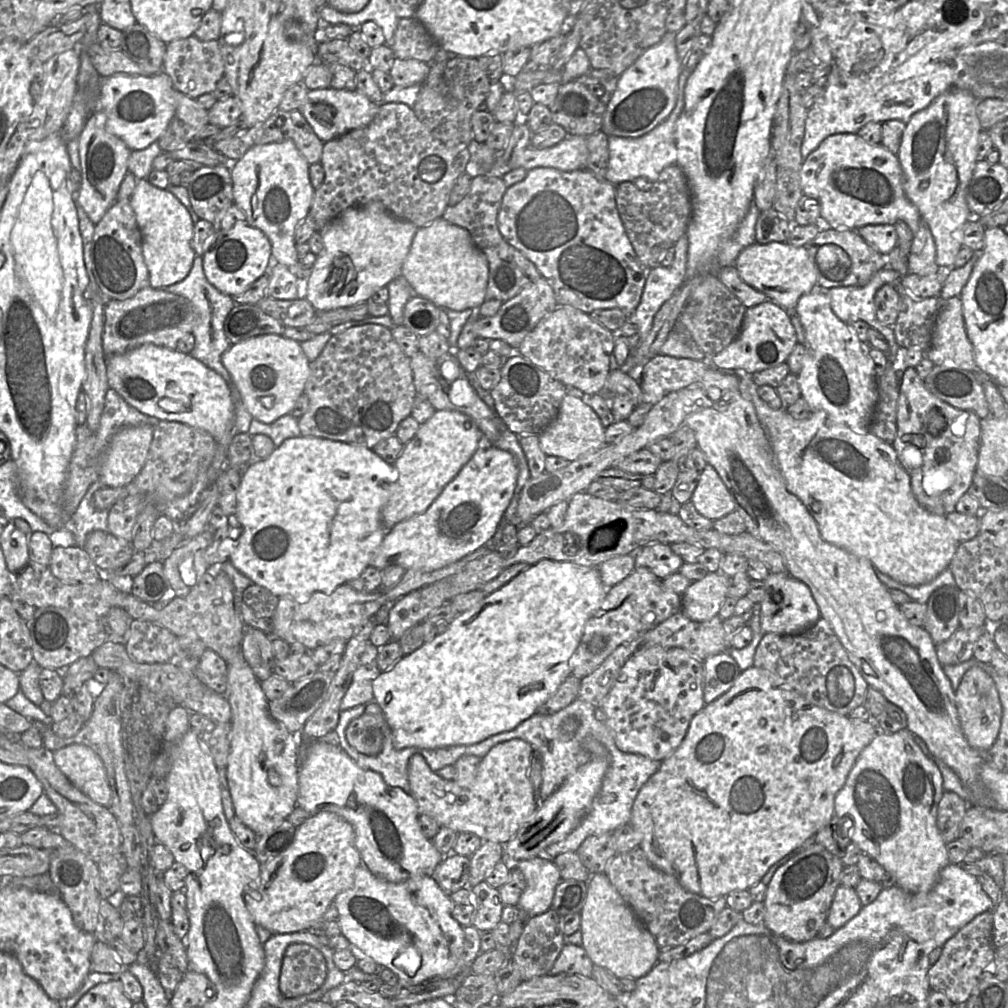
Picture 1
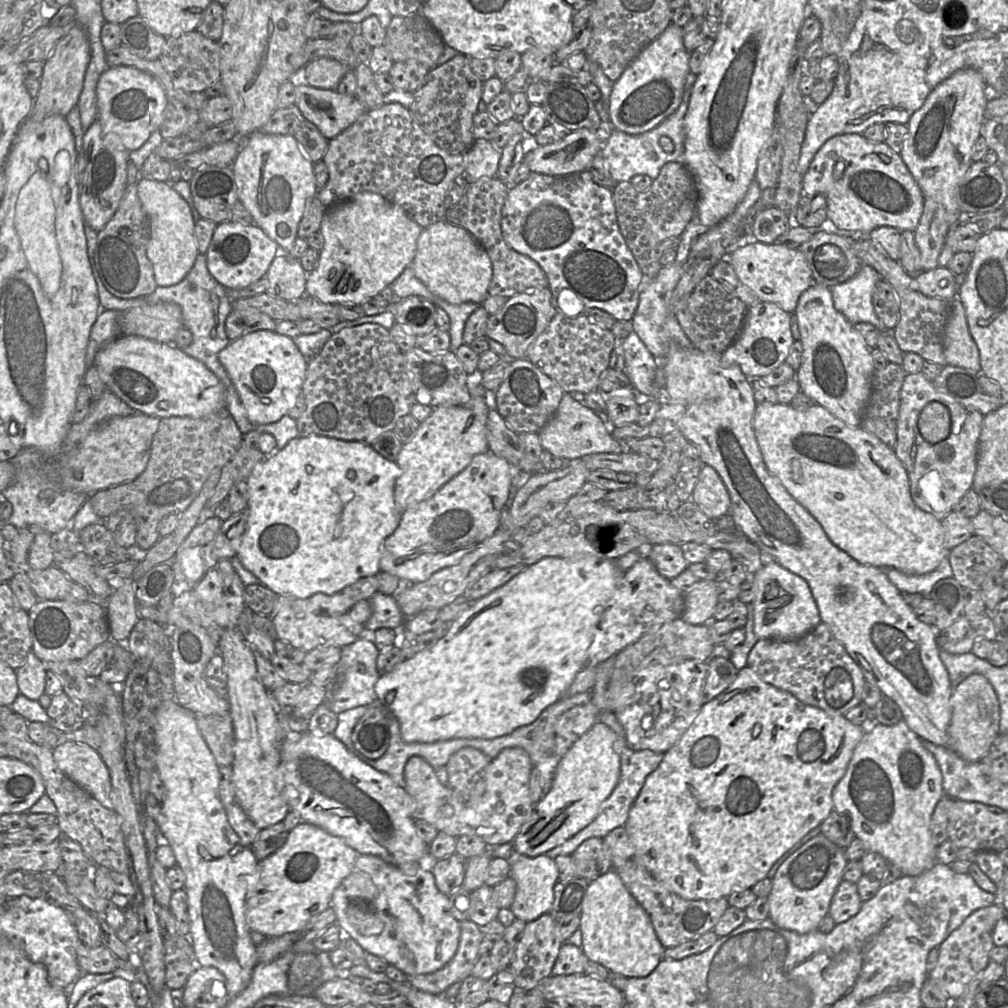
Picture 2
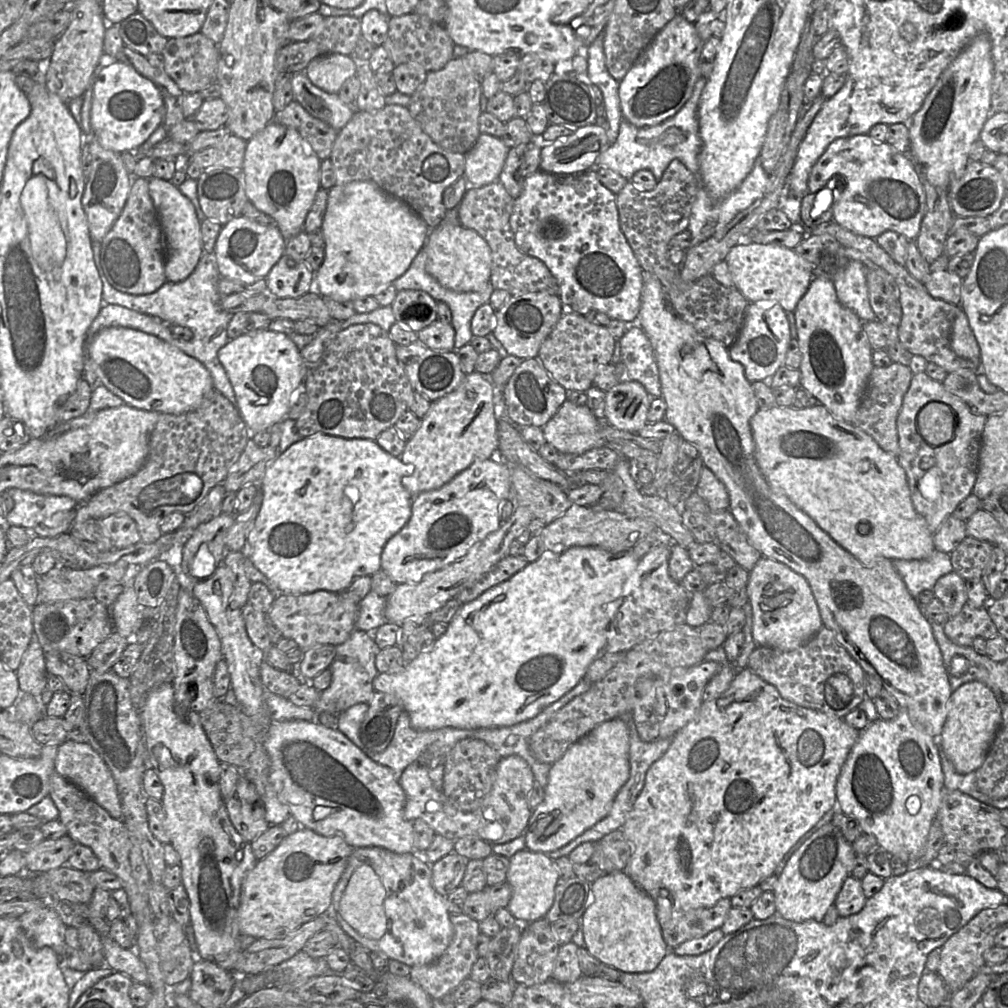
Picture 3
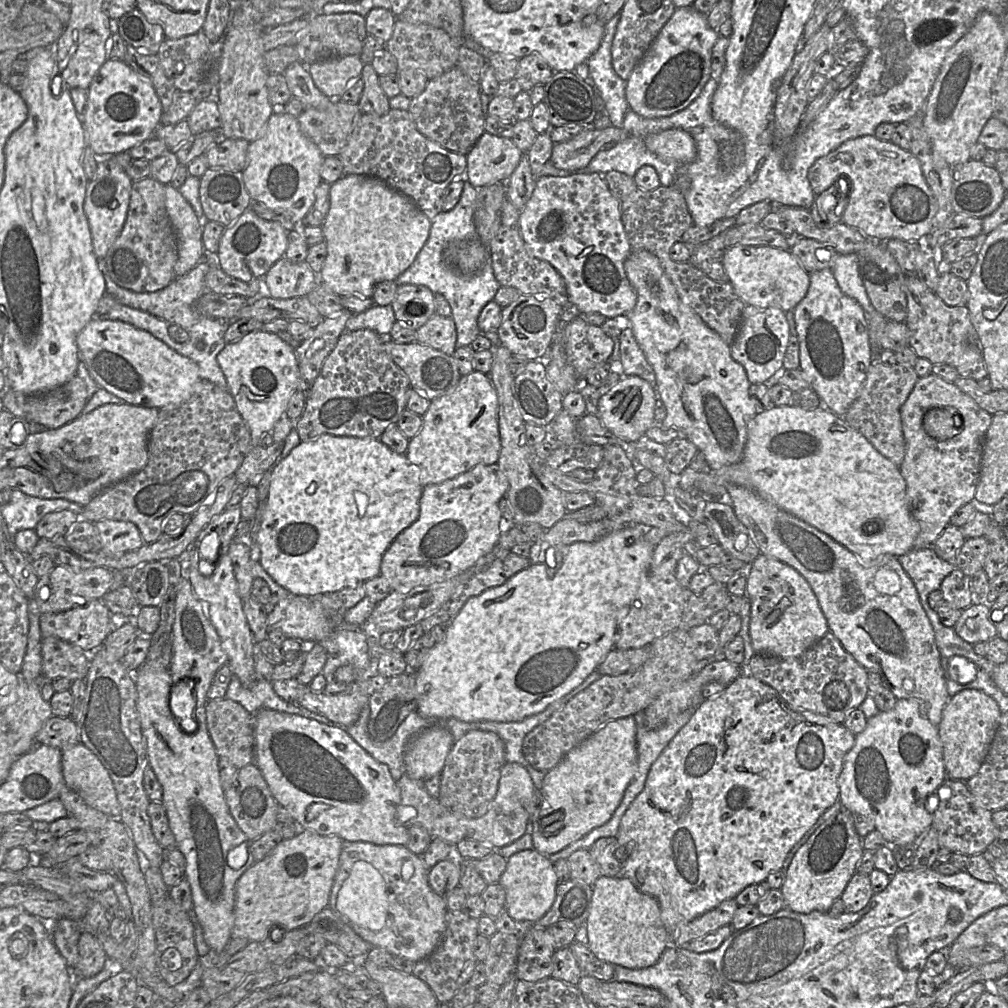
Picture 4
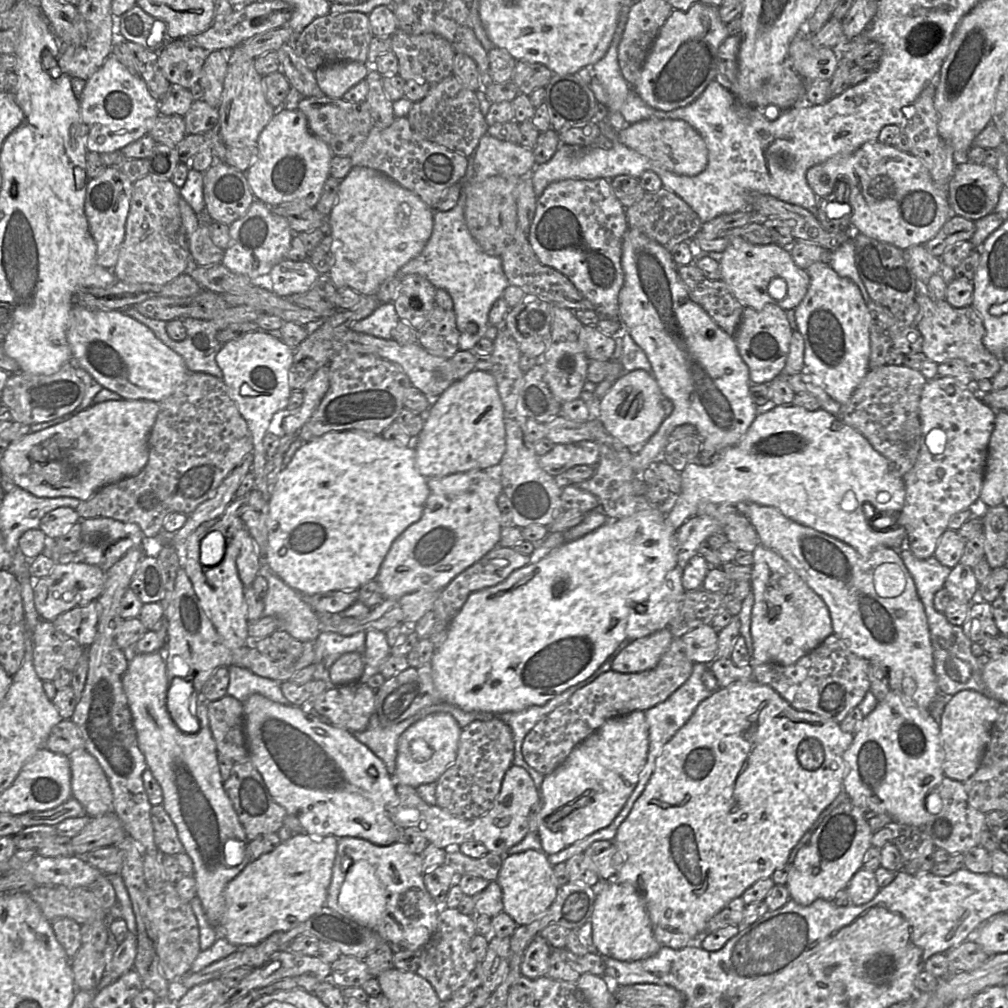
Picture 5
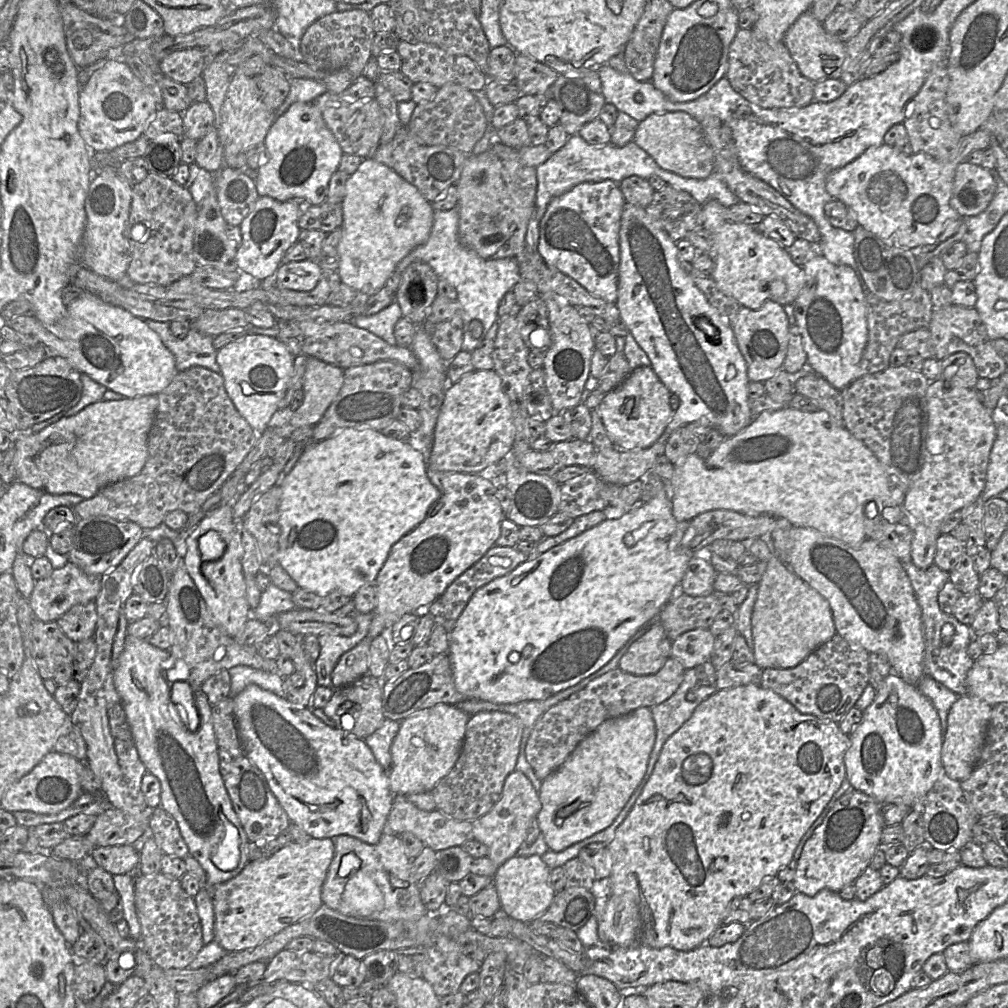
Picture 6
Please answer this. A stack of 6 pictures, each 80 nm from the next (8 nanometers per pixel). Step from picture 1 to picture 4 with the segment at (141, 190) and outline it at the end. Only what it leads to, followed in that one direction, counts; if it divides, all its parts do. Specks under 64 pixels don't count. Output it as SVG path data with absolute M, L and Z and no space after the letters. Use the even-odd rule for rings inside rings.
M171 184L165 185L165 204L178 245L178 259L174 273L175 277L181 277L205 259L205 248L202 243L205 222L198 220L190 203L180 190Z

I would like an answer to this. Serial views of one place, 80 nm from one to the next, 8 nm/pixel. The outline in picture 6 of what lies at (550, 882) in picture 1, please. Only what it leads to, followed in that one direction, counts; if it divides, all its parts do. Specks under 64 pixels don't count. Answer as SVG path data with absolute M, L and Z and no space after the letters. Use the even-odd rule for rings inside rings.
M515 855L503 863L493 876L493 885L500 899L502 912L524 923L530 923L543 914L556 894L550 884L550 872L551 869L539 855Z

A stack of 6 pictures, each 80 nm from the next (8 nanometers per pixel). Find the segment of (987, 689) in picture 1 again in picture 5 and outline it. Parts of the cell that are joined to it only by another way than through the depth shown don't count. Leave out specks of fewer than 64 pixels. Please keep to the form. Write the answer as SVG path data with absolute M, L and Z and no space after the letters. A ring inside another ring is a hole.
M963 690L946 704L939 723L944 752L943 772L950 779L965 782L979 768L991 731L998 717L1001 702L973 690Z

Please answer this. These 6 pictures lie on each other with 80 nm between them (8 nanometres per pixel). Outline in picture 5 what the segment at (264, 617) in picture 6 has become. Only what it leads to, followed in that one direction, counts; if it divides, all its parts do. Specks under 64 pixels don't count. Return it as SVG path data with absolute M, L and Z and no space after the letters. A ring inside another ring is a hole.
M265 563L261 565L259 575L263 576L268 582L268 592L264 598L263 617L276 617L281 622L282 629L287 631L292 638L302 643L315 641L321 633L320 618L318 614L304 602L304 597L284 583Z

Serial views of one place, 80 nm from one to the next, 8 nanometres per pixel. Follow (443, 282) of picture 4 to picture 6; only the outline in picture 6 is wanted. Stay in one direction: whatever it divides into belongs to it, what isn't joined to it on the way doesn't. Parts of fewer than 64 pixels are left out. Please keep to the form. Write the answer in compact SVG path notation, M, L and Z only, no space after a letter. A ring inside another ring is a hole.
M460 207L451 210L434 211L434 222L428 240L414 248L396 266L397 272L402 273L412 262L422 261L431 266L439 279L446 280L457 291L457 300L462 307L463 342L462 350L472 352L486 339L492 325L499 319L498 307L503 297L521 281L518 263L515 258L485 260L475 251L463 247L458 240ZM478 320L483 325L482 334L474 338L469 332L470 324Z

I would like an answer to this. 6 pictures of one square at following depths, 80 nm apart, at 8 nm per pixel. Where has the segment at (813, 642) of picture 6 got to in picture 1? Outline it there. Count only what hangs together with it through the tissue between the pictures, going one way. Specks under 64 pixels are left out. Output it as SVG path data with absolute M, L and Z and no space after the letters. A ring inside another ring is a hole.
M769 573L763 583L765 591L760 602L760 620L764 634L797 635L812 627L821 618L810 588L789 573Z

